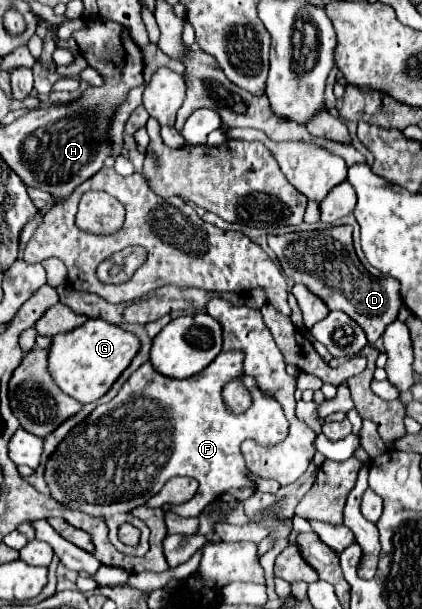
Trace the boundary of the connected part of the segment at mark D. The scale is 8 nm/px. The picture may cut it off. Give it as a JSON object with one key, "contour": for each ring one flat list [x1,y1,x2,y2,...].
{"contour":[[352,226,268,236,268,246,294,284,304,284,312,294,320,296,330,310,346,312,364,328,368,342,376,342,386,326,396,320,398,308,402,306,400,282,392,278,374,278,366,272,352,246]]}

